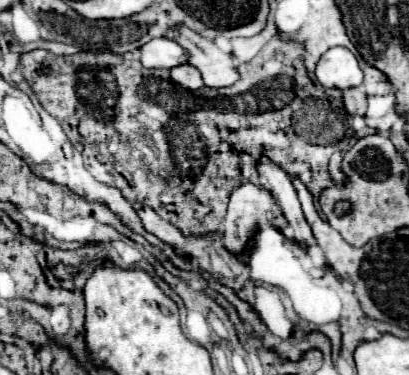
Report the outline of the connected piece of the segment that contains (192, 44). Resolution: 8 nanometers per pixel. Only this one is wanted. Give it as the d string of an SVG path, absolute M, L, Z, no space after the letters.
M179 24L179 28L175 28L175 32L177 32L177 36L173 40L179 46L183 46L183 50L189 56L187 62L201 72L205 86L223 88L223 86L235 84L239 80L239 74L231 62L231 58L225 52L221 52L213 40L199 36L191 28L183 28L183 24Z

